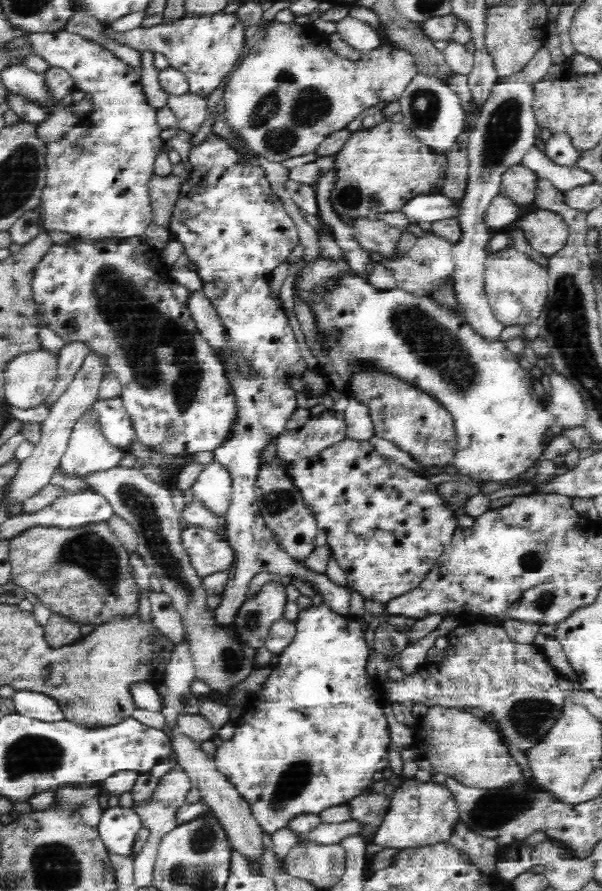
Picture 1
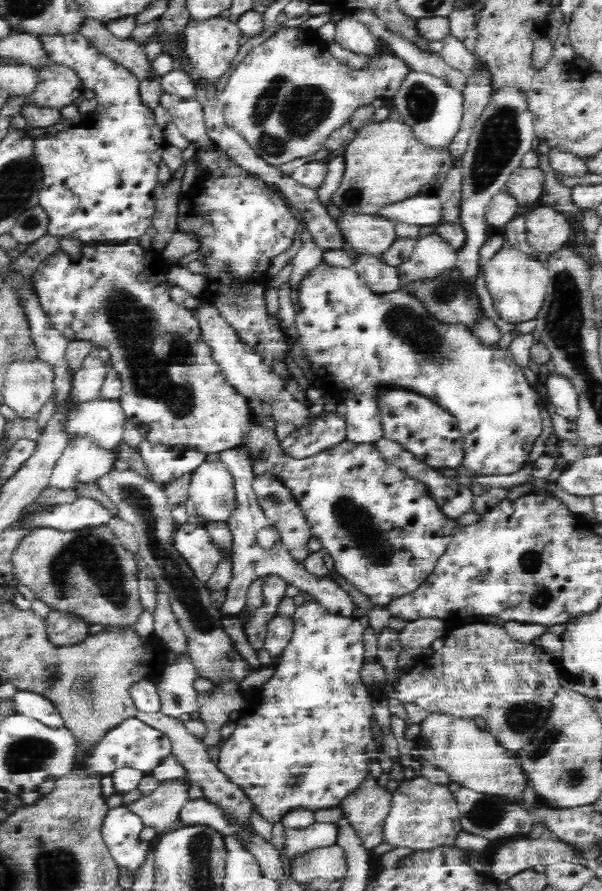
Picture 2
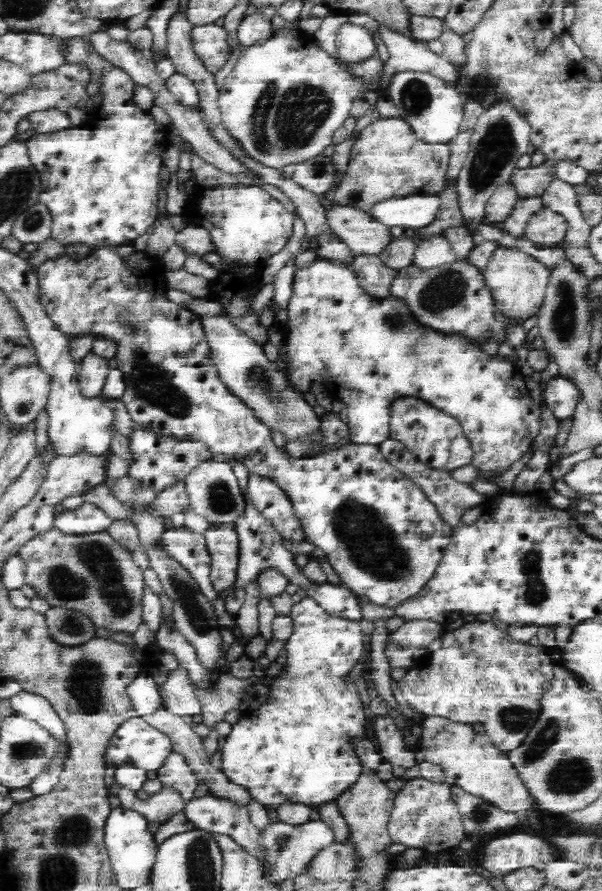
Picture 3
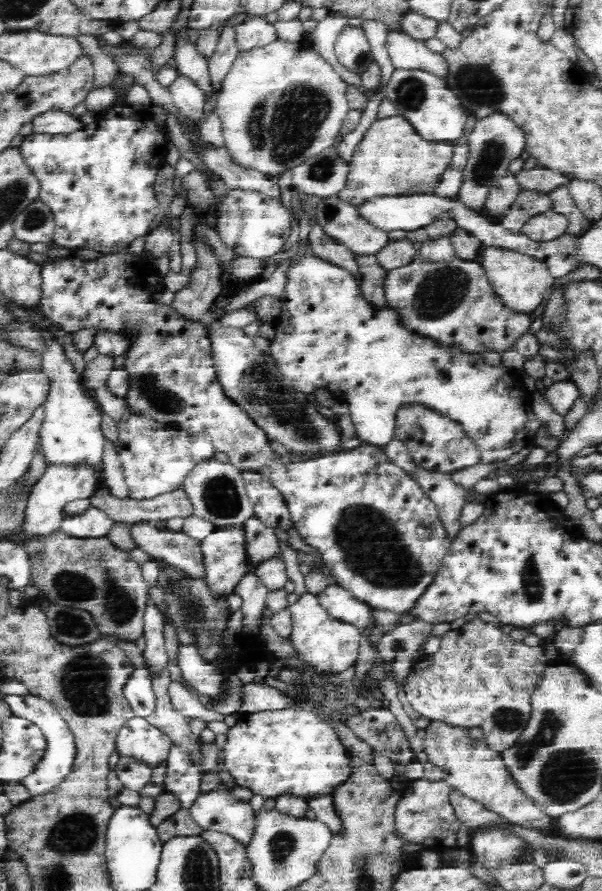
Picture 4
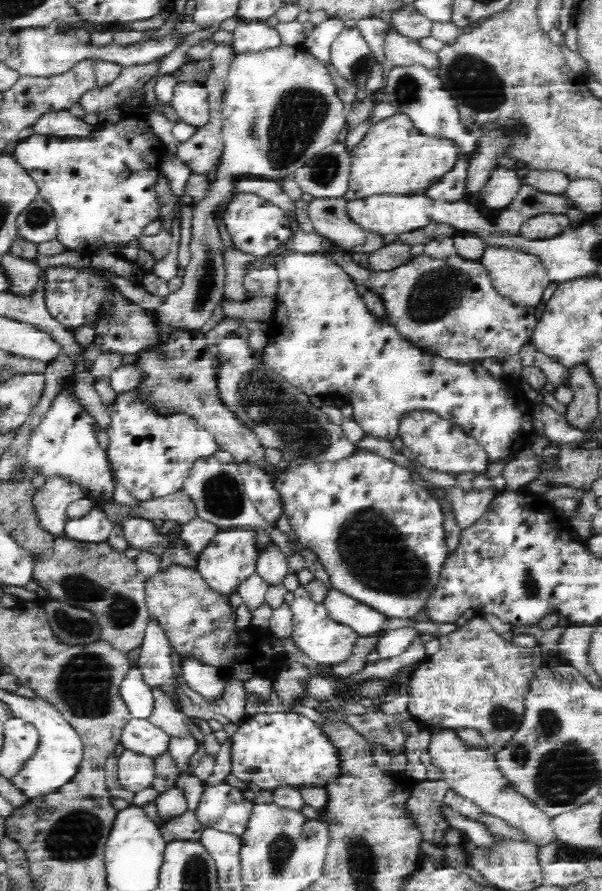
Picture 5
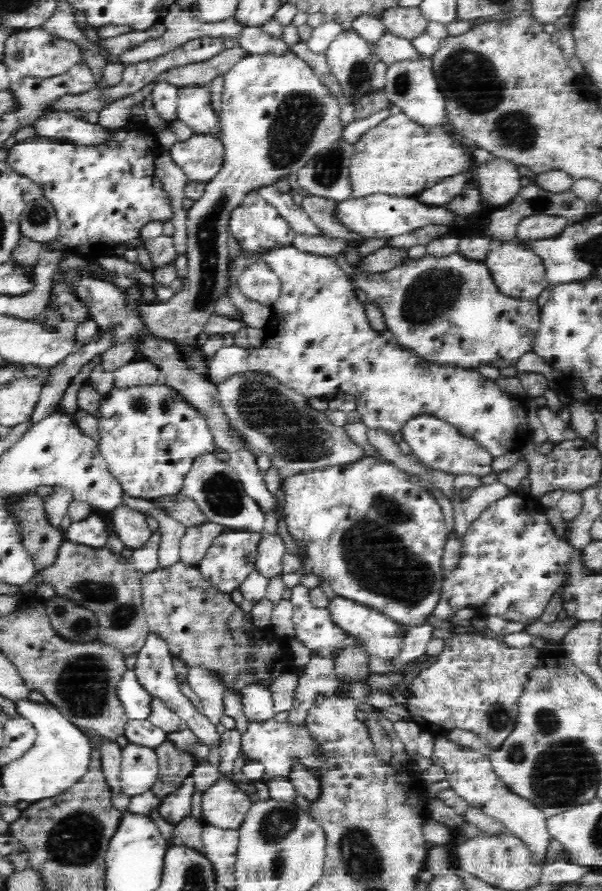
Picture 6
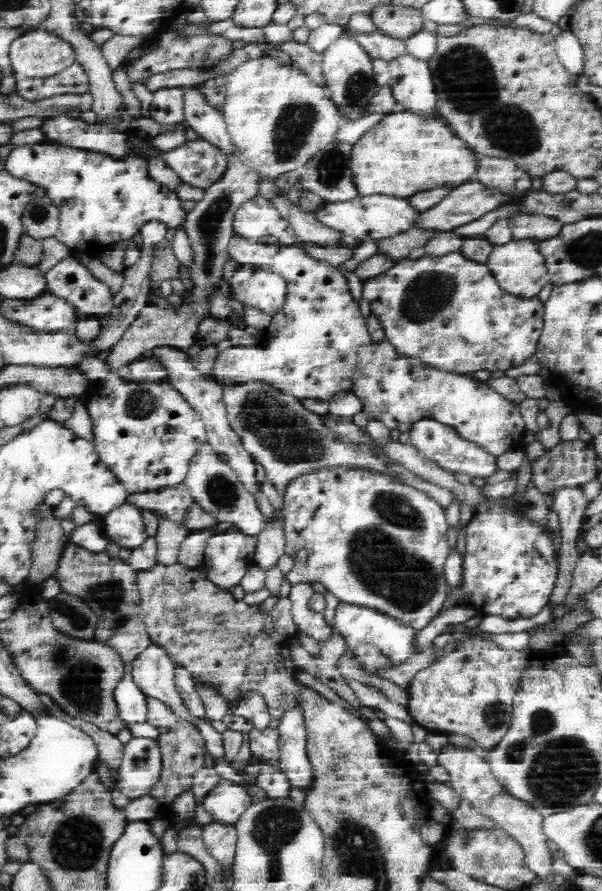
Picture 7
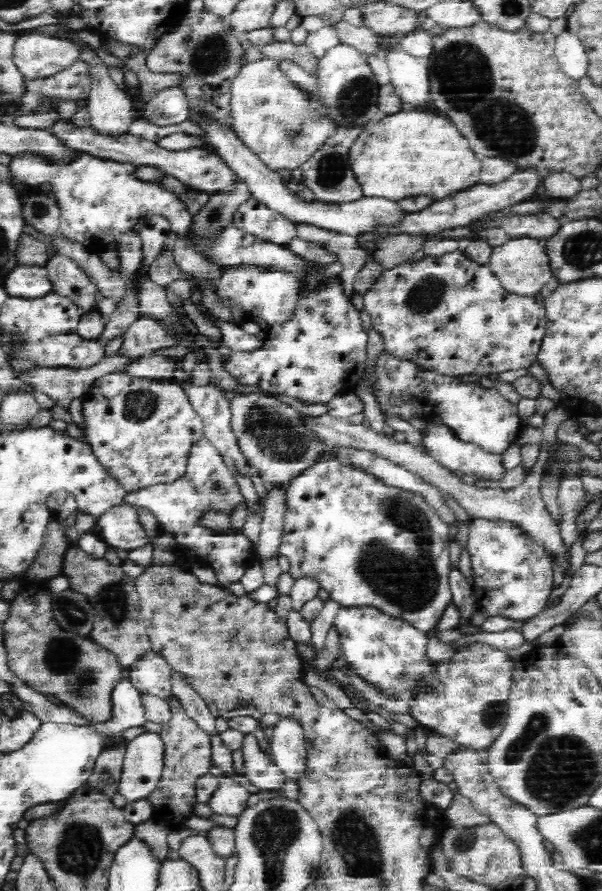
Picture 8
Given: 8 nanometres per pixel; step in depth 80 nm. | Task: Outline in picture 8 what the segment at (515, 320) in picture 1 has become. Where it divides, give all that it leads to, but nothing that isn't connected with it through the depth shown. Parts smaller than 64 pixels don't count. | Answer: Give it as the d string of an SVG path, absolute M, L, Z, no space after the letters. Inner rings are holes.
M509 238L502 246L493 247L488 266L501 280L504 289L512 291L512 294L536 295L553 276L546 245L537 238Z

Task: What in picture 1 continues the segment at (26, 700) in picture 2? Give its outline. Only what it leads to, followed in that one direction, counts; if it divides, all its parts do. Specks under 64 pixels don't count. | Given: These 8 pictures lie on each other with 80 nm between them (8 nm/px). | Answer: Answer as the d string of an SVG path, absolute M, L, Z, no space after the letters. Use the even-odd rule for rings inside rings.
M29 690L15 691L11 696L15 712L42 722L62 722L63 712L55 700L45 694Z

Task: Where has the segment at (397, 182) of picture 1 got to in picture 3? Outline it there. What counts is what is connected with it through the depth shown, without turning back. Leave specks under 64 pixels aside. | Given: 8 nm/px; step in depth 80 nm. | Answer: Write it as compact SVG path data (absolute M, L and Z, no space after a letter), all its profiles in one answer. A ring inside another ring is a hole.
M402 117L376 120L359 133L346 174L334 190L334 199L340 205L367 212L369 206L384 199L412 194L438 195L443 190L449 158L449 144L422 142Z

